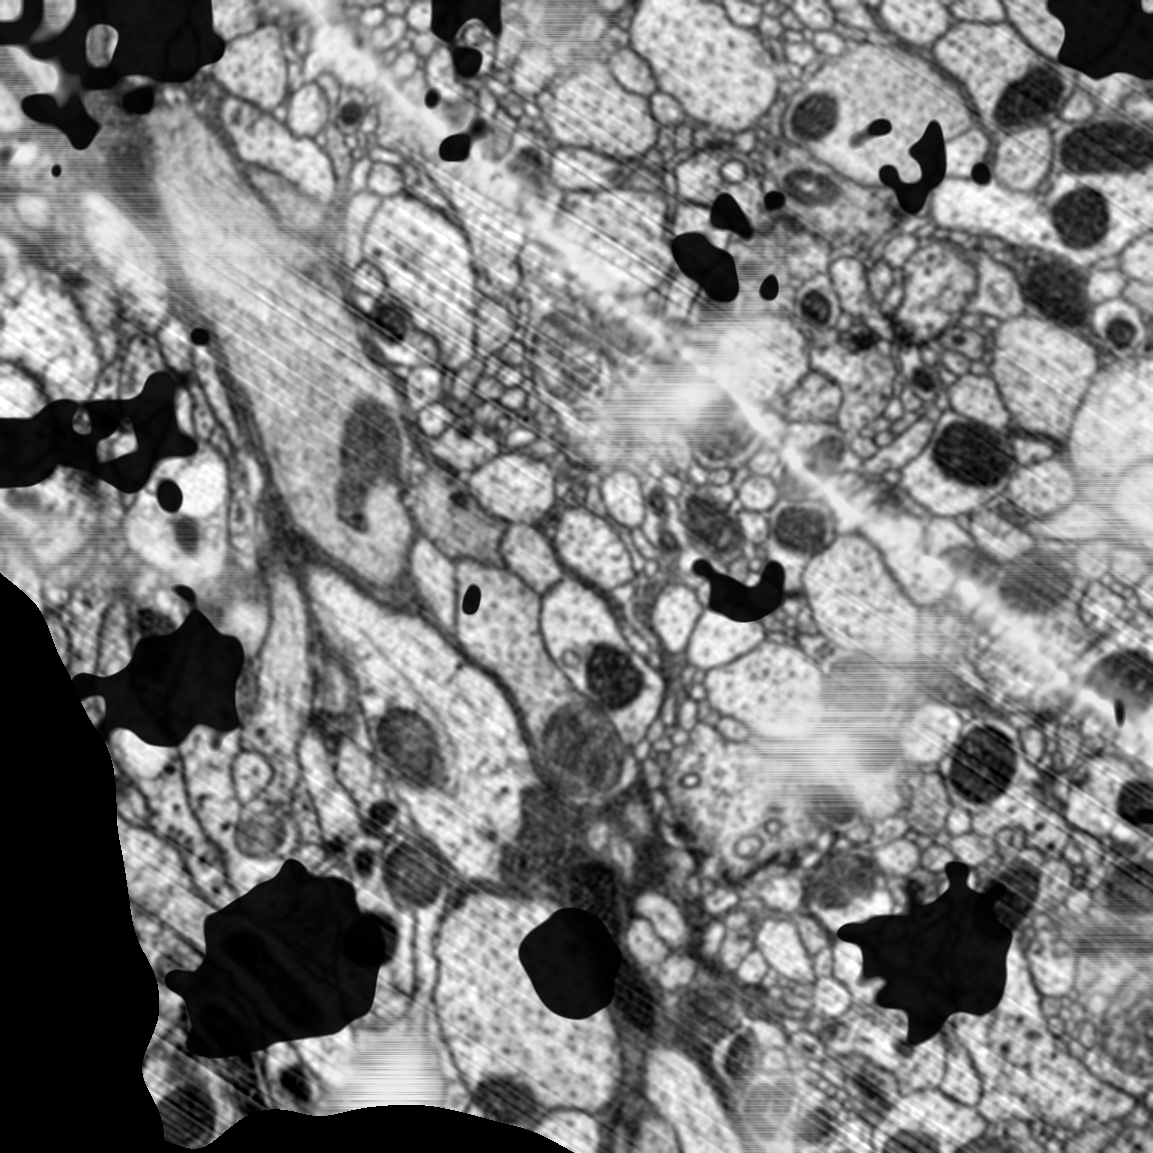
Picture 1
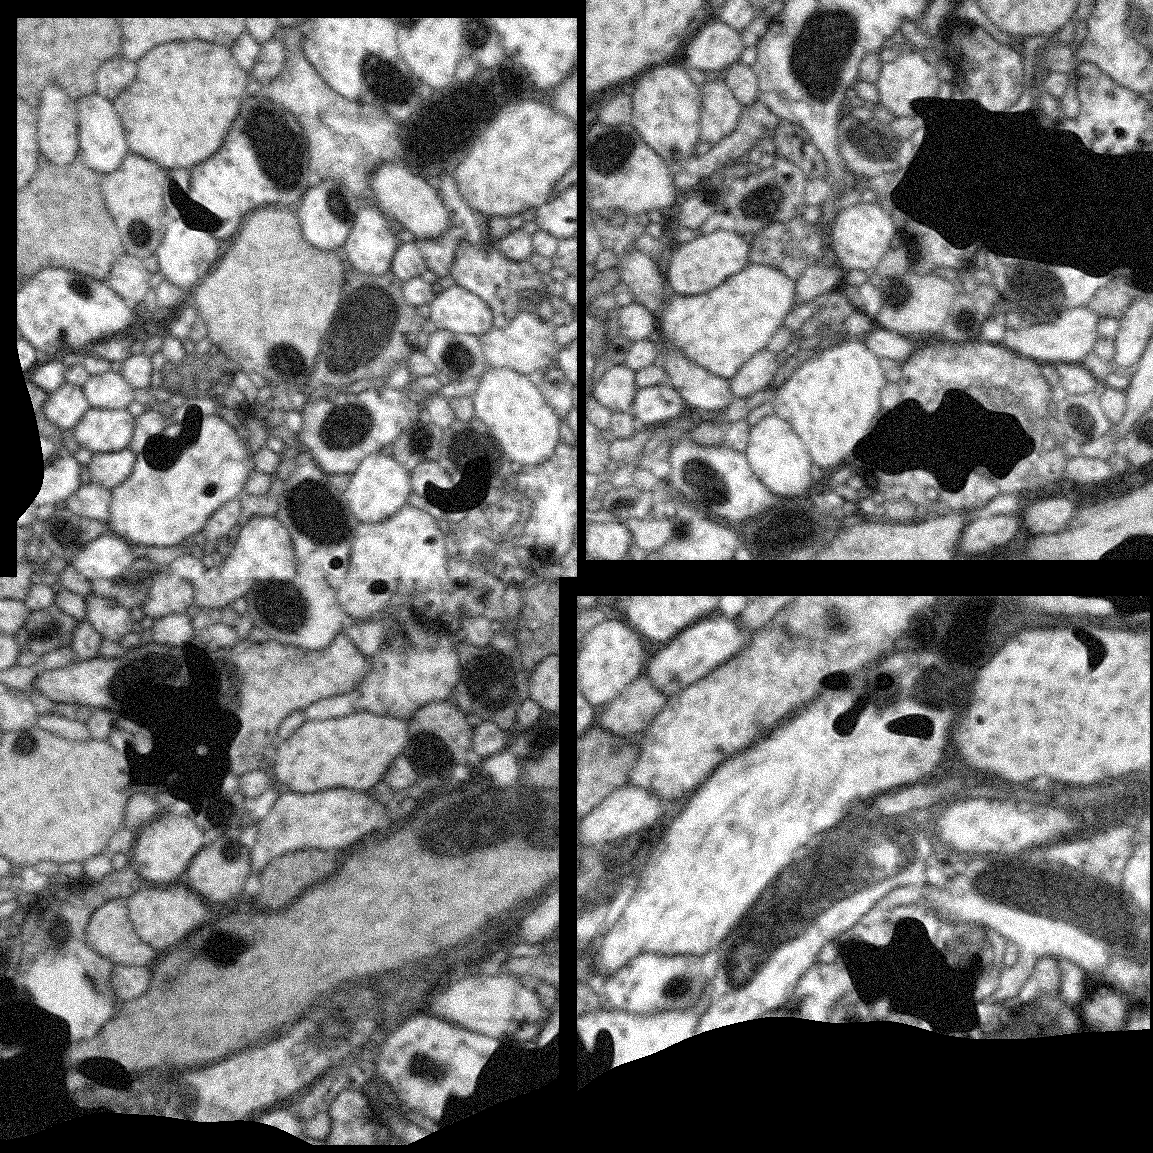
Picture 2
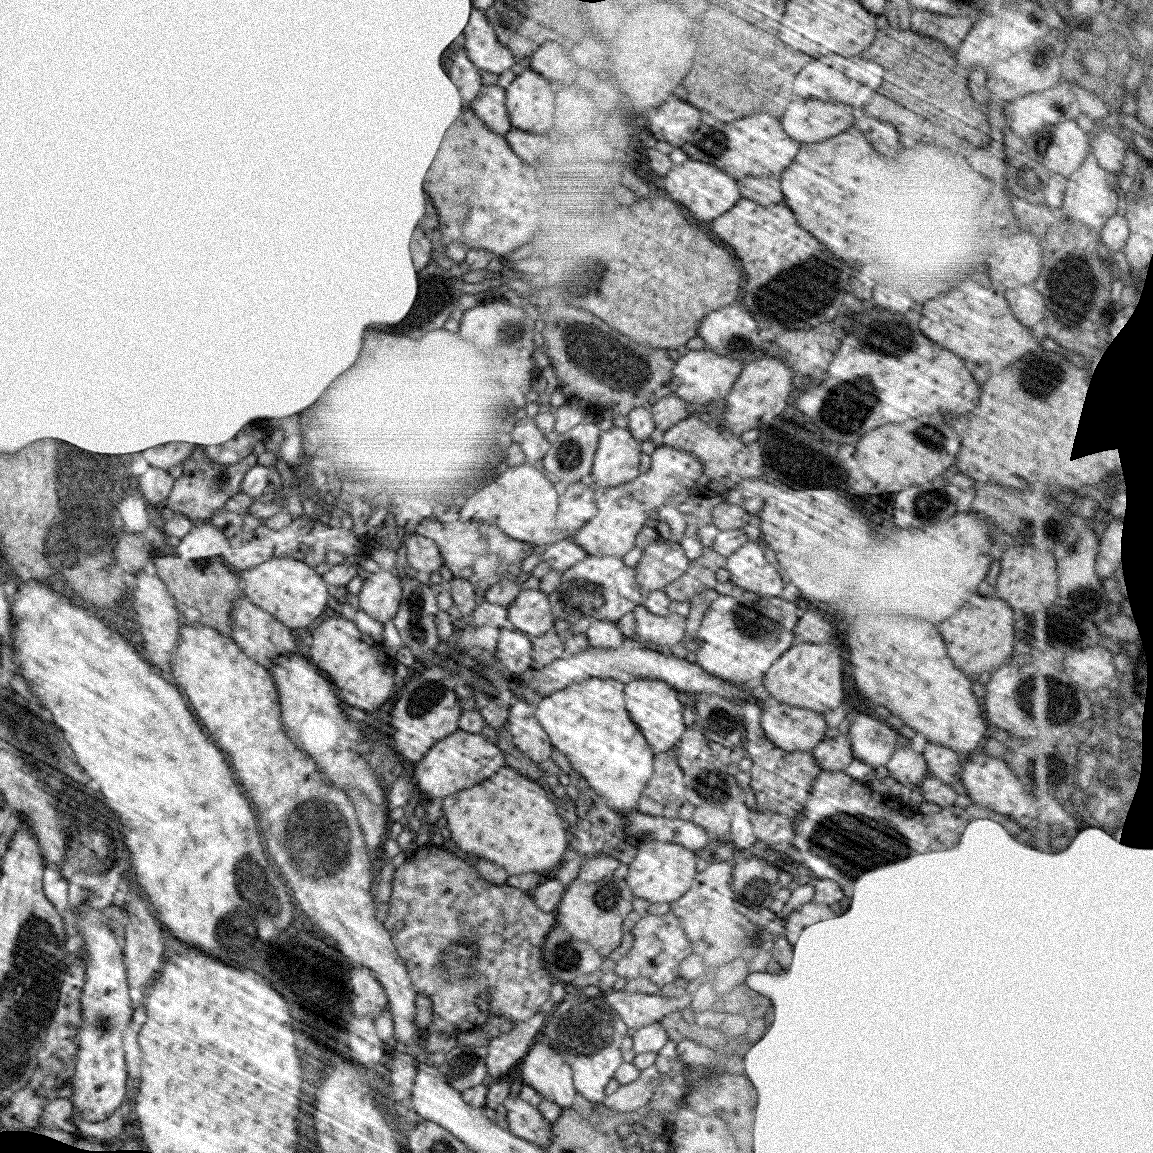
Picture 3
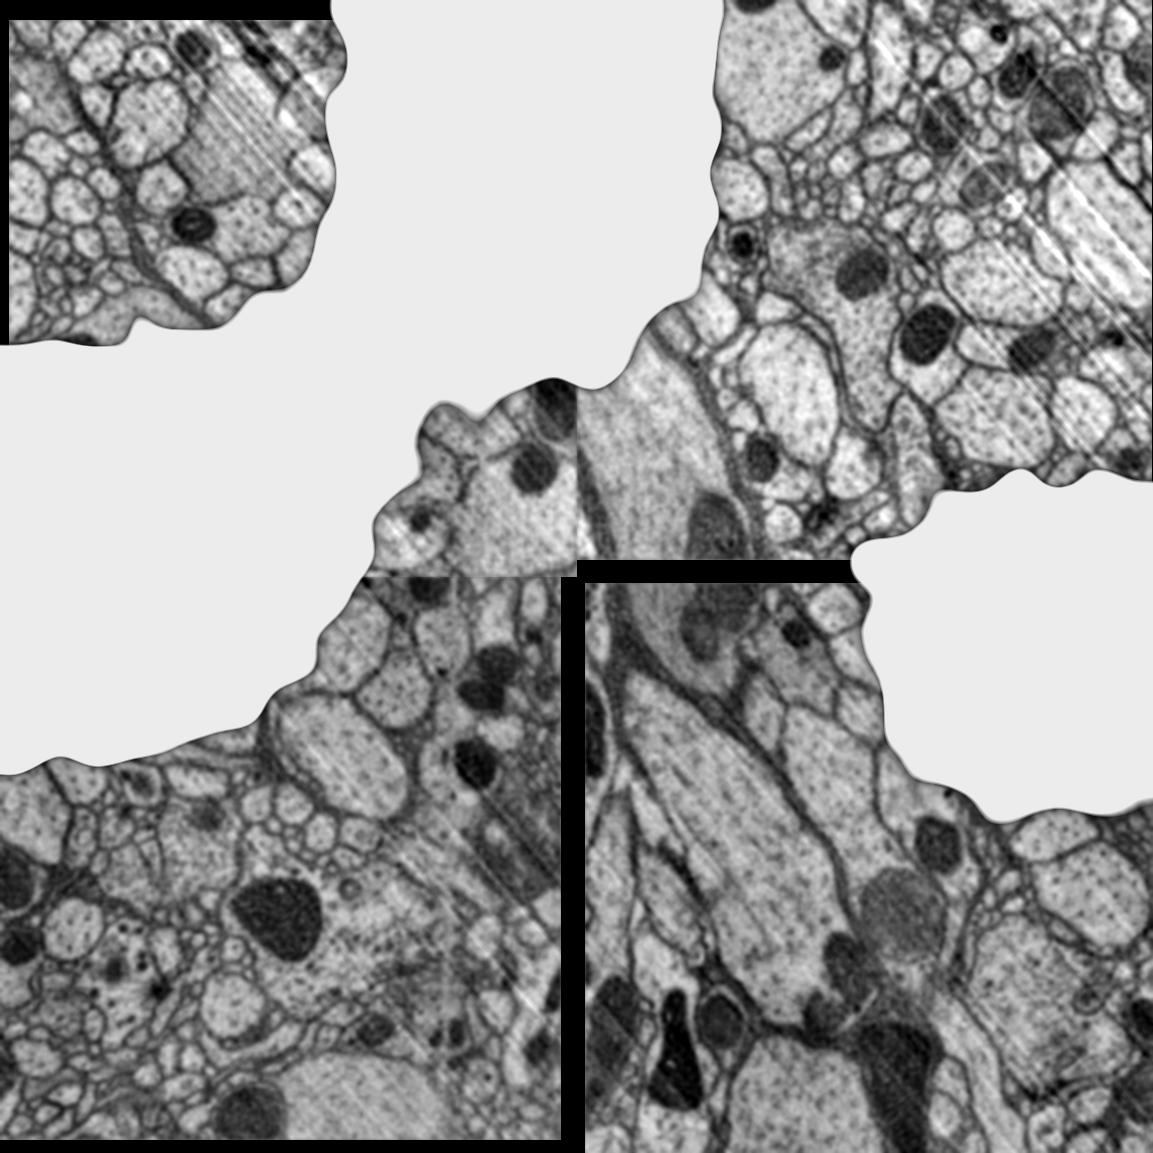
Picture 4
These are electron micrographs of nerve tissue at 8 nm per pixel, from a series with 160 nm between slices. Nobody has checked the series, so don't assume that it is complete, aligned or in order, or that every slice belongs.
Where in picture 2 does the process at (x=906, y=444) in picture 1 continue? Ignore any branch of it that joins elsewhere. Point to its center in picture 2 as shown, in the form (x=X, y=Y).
(x=641, y=273)

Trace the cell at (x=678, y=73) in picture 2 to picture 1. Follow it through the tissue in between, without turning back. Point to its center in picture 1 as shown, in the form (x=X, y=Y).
(x=1039, y=490)

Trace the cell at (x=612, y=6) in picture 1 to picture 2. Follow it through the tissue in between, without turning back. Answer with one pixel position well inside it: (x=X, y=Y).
(x=100, y=561)

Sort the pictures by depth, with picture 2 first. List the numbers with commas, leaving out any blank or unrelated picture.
2, 3, 4, 1

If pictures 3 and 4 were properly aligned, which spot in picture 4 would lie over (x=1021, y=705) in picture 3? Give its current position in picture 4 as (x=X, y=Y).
(x=432, y=767)

